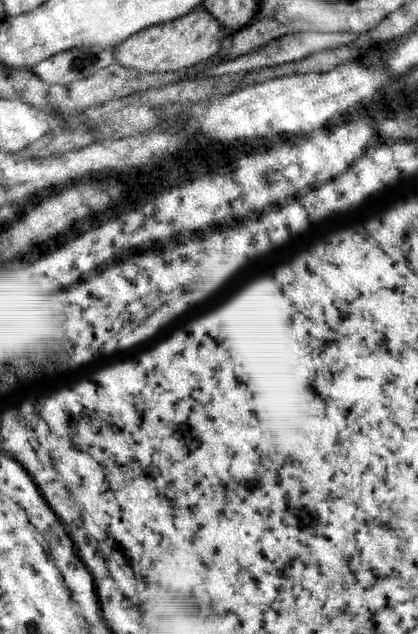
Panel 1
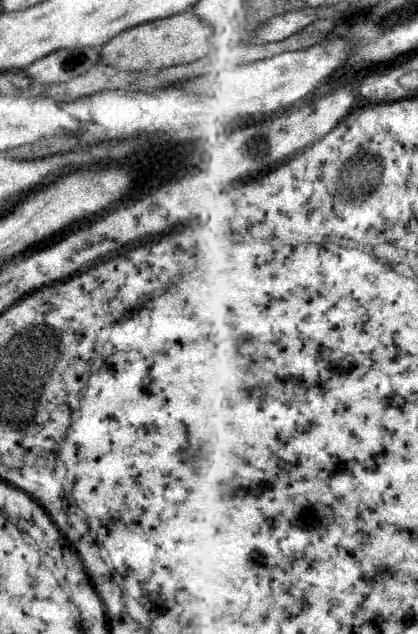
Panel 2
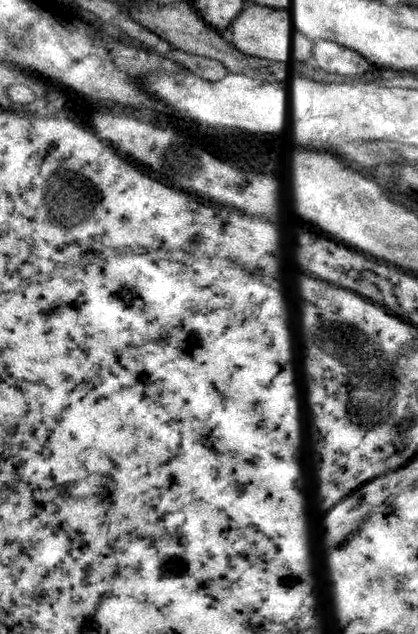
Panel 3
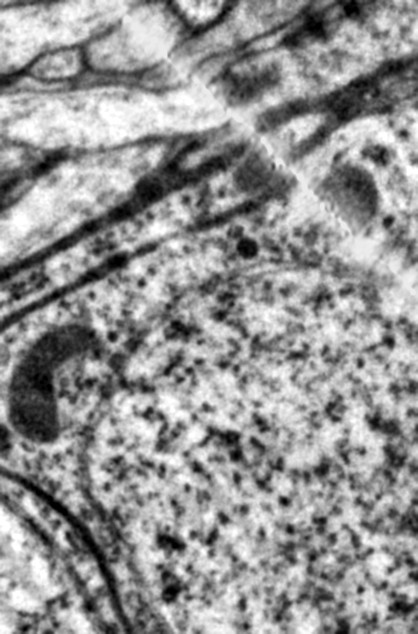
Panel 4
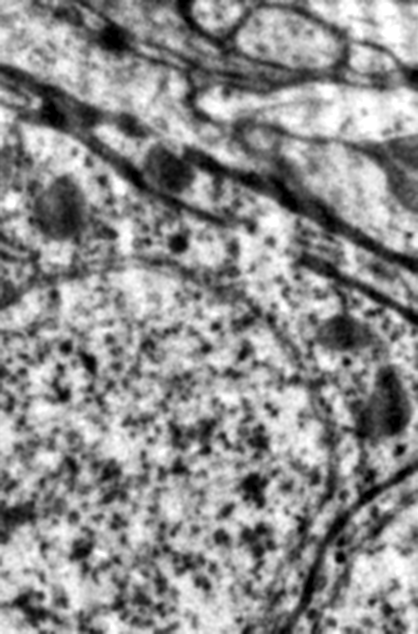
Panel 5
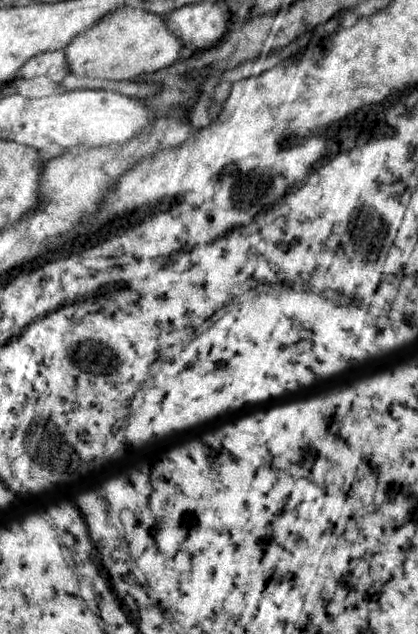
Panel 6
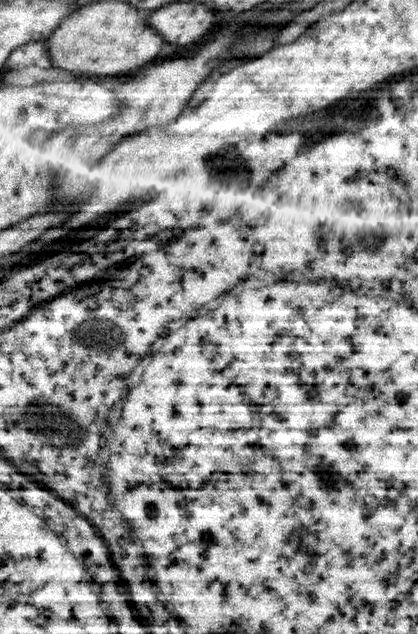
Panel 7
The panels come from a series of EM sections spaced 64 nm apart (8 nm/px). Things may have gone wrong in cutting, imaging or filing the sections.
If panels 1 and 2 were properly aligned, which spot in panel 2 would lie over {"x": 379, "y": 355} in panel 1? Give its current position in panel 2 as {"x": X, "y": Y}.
{"x": 387, "y": 360}

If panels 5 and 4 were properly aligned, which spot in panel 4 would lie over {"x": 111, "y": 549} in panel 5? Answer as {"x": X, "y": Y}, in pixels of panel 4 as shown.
{"x": 312, "y": 555}

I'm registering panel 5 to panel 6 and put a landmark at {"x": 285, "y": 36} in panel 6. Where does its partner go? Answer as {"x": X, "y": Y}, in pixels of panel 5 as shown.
{"x": 136, "y": 28}

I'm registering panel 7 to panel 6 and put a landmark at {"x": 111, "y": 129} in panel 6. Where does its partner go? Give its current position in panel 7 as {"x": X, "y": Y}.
{"x": 98, "y": 118}

